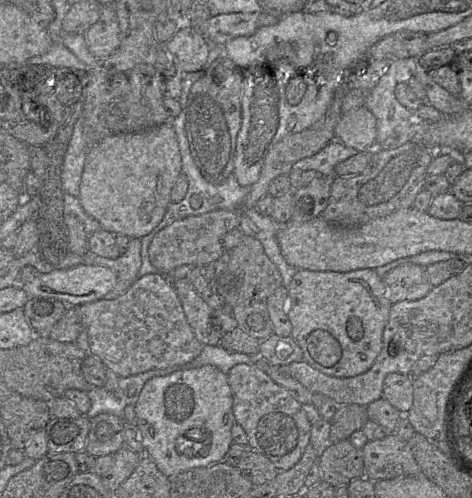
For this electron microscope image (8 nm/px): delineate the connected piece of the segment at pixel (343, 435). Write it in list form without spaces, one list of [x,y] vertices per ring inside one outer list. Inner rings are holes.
[[[346,404],[338,408],[331,420],[330,443],[349,439],[357,430],[363,430],[369,420],[366,407]]]

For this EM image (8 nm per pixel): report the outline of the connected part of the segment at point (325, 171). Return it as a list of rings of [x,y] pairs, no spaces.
[[[335,137],[313,156],[303,158],[293,164],[293,170],[315,170],[323,177],[333,178],[335,166],[357,154],[358,151],[348,147]]]

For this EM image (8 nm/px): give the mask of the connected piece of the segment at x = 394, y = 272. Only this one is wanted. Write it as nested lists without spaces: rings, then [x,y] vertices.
[[[405,263],[393,268],[383,277],[392,304],[404,300],[419,300],[428,294],[433,287],[424,271],[424,266]]]

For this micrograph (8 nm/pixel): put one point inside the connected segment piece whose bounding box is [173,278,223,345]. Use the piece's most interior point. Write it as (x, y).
(198, 313)

